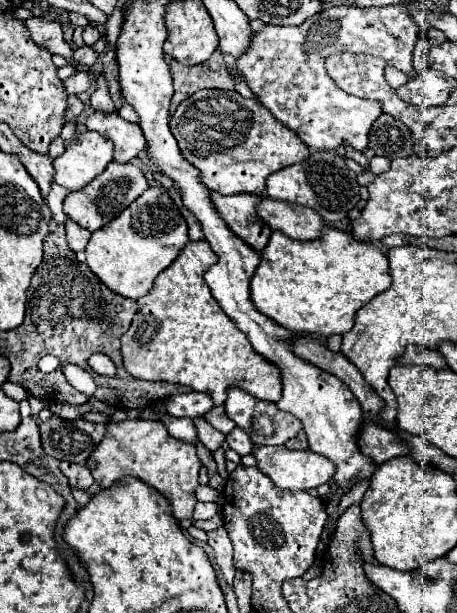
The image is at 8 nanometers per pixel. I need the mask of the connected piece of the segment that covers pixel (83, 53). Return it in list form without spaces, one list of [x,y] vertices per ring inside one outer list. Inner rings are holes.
[[[82,46],[82,48],[78,48],[78,50],[74,52],[74,60],[76,60],[78,64],[92,66],[92,64],[96,64],[98,54],[92,50],[92,46]]]

